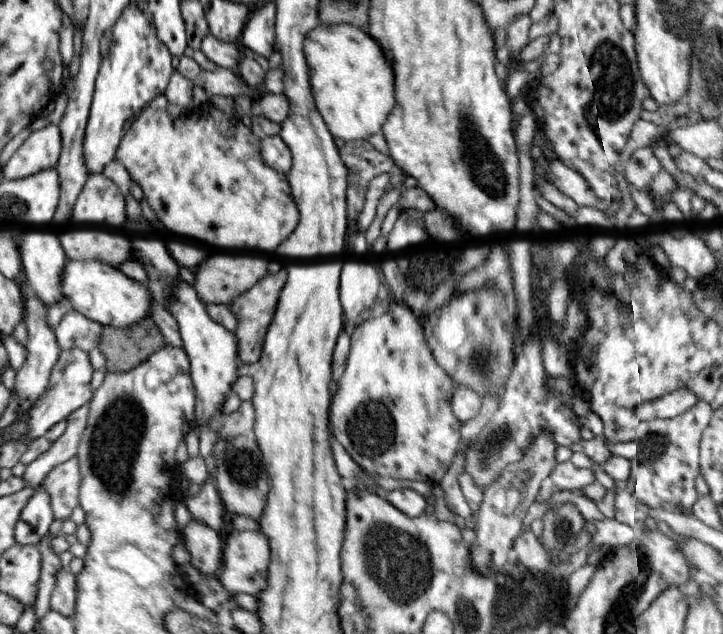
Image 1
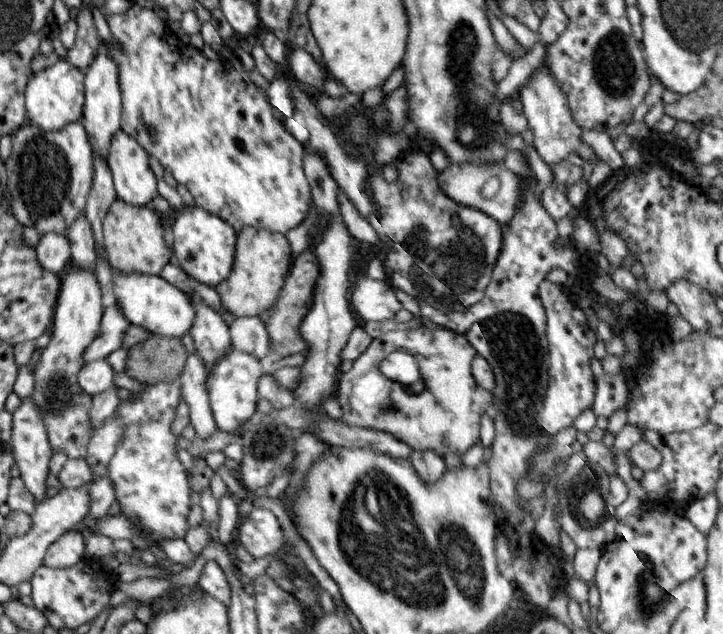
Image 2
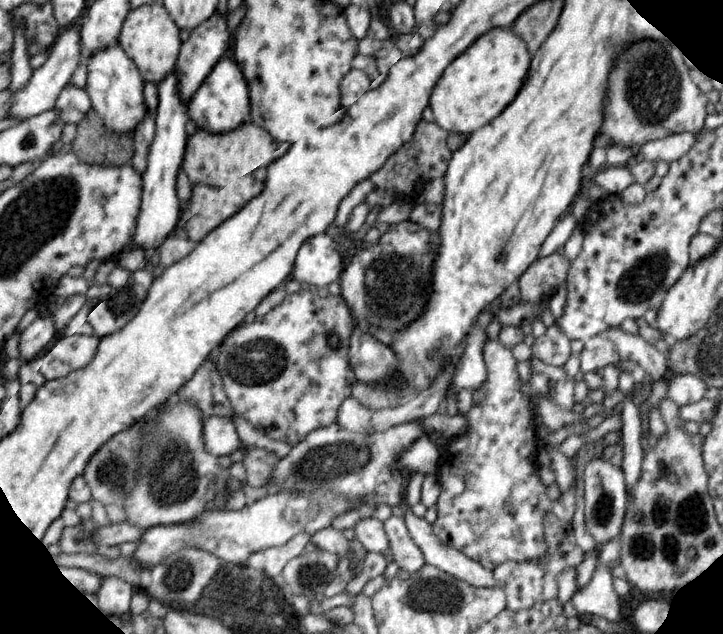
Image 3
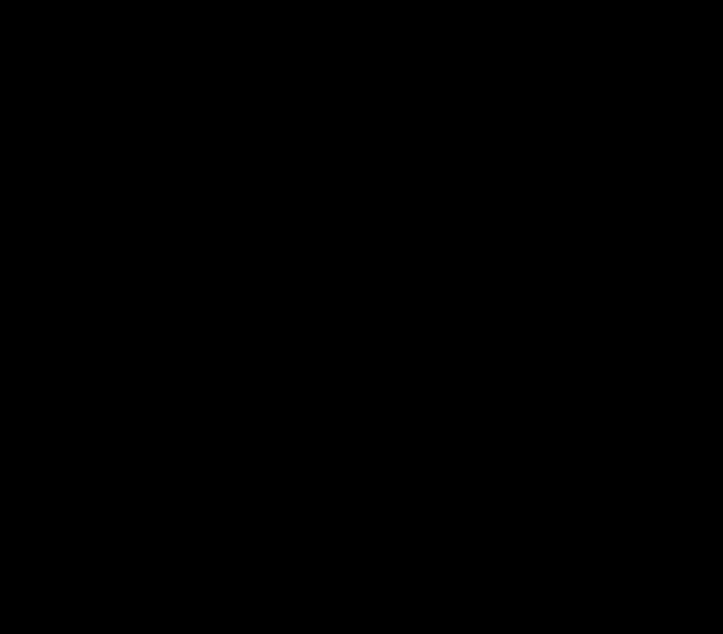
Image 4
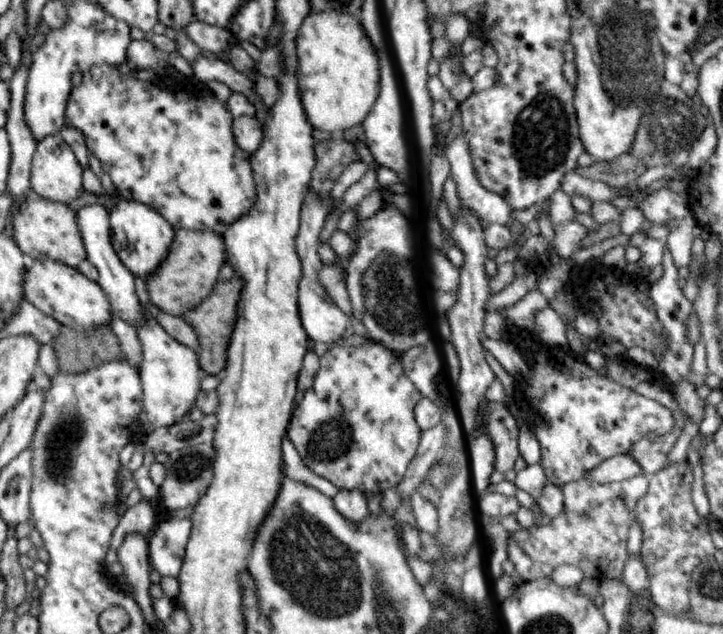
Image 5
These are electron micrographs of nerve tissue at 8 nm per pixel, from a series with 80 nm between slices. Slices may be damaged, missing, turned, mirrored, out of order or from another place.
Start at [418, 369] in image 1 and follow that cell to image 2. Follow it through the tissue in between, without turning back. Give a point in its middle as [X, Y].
[449, 415]

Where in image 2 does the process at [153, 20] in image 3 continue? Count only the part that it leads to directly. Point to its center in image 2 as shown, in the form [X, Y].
[135, 240]

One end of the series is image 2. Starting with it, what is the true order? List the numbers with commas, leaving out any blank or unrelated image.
2, 5, 1, 3

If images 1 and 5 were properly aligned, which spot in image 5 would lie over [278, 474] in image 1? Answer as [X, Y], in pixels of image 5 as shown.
[218, 474]

